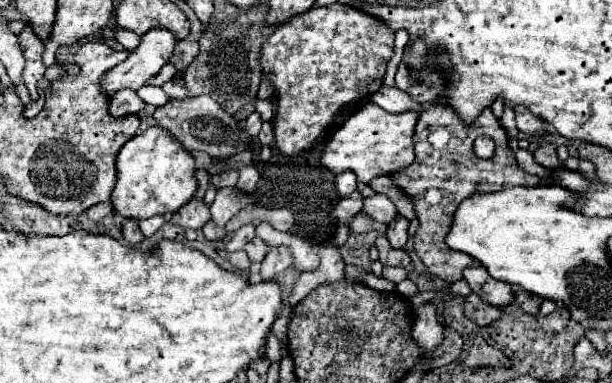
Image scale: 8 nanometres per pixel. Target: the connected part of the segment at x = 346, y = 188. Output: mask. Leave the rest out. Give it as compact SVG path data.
M344 172L344 174L336 176L336 190L342 198L350 196L356 190L356 174L354 172Z

